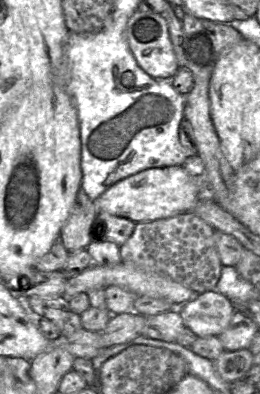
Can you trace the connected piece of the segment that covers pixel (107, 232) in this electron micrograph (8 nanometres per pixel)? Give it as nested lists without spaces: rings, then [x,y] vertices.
[[[98,212],[91,227],[91,240],[114,242],[122,246],[133,234],[136,223],[128,218]]]

